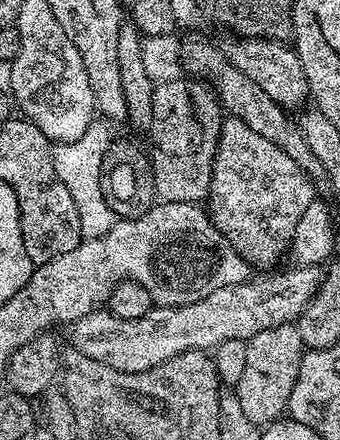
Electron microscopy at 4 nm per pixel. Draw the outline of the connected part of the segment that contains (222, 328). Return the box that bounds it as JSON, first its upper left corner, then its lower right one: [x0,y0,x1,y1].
[71,266,322,373]

